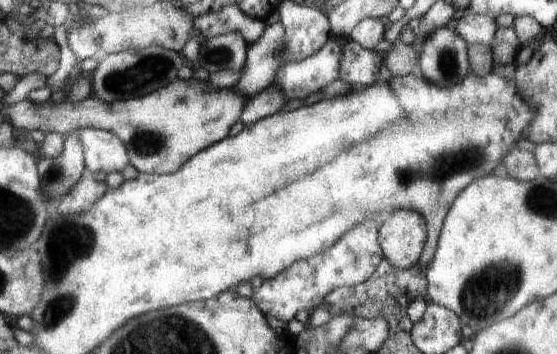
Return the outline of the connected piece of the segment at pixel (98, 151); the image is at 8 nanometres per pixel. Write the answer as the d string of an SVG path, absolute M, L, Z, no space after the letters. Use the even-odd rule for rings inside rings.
M82 128L76 133L84 146L85 167L94 174L121 173L130 164L127 146L116 134L98 128Z

